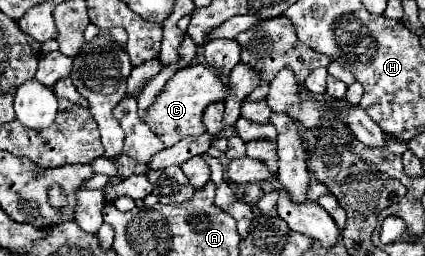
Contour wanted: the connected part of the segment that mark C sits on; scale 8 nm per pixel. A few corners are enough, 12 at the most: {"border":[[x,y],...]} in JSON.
{"border":[[181,68],[145,114],[165,146],[207,132],[203,112],[229,86]]}

